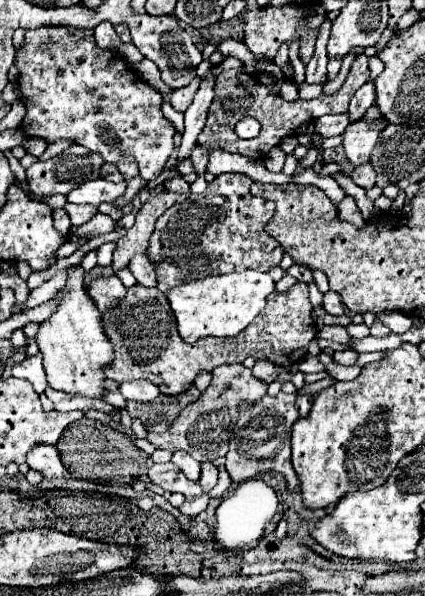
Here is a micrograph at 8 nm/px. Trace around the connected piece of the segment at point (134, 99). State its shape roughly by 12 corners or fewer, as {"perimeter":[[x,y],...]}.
{"perimeter":[[26,30],[20,128],[156,180],[162,96],[92,30]]}

